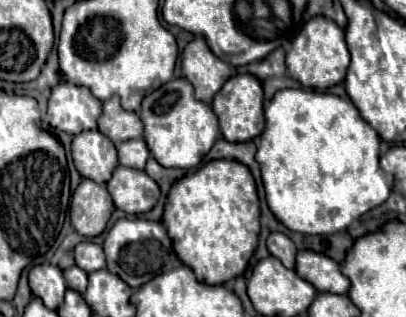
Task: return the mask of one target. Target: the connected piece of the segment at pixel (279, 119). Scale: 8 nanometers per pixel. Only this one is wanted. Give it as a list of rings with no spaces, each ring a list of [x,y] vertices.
[[[282,89],[274,95],[274,99],[268,103],[266,111],[266,125],[264,131],[260,135],[260,143],[258,143],[258,153],[256,153],[256,161],[260,163],[260,173],[262,173],[262,183],[266,189],[266,201],[270,211],[276,215],[278,221],[282,221],[288,229],[304,233],[304,235],[328,235],[328,233],[338,233],[342,229],[346,229],[354,219],[358,219],[360,215],[368,213],[370,209],[382,205],[388,195],[390,195],[390,185],[386,181],[386,173],[380,169],[378,165],[378,155],[380,155],[380,137],[378,133],[370,127],[368,121],[362,119],[360,111],[356,109],[356,105],[350,99],[342,99],[338,95],[332,93],[320,93],[320,91],[308,91],[308,89]]]

